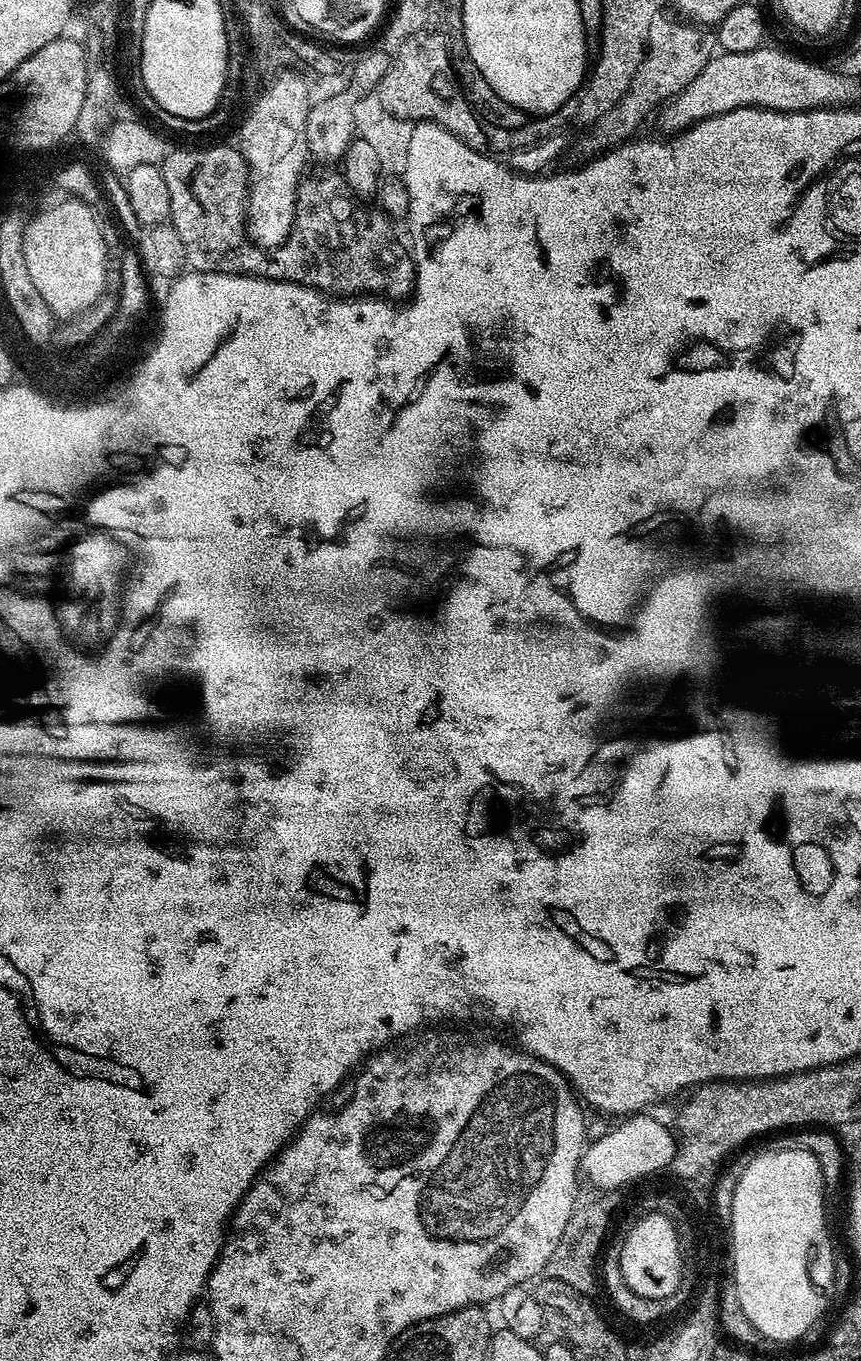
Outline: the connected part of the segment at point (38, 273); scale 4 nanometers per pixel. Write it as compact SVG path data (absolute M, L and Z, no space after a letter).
M60 198L60 208L59 210L54 210L52 212L44 212L38 214L36 219L37 226L35 226L34 231L31 232L29 237L29 273L30 278L36 279L36 289L44 292L44 297L46 301L46 306L50 306L56 312L67 312L68 314L74 314L74 310L78 308L81 311L88 310L92 303L98 298L103 292L104 279L106 278L106 262L107 258L107 248L106 243L103 241L103 230L101 221L96 221L96 216L91 212L89 205L85 201L77 198Z

